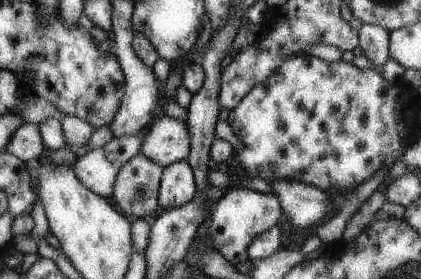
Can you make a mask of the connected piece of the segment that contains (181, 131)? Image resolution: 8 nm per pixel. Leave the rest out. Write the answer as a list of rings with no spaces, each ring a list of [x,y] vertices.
[[[161,115],[144,130],[139,154],[166,168],[188,158],[190,137],[185,122]]]

